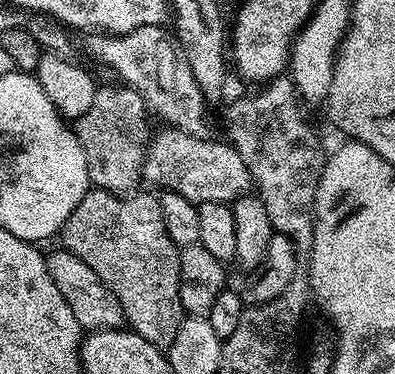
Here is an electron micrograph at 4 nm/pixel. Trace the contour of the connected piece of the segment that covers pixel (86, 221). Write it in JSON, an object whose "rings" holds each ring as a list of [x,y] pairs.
{"rings":[[[90,188],[89,192],[83,195],[83,199],[79,199],[79,207],[71,211],[59,237],[60,240],[65,240],[62,241],[64,248],[79,255],[79,259],[83,259],[83,263],[87,263],[87,267],[91,267],[91,271],[95,271],[97,278],[115,295],[115,299],[119,299],[128,328],[147,339],[147,343],[151,343],[156,349],[165,351],[175,339],[183,320],[179,299],[181,249],[173,242],[171,235],[167,235],[160,200],[149,193],[141,192],[118,195]]]}

